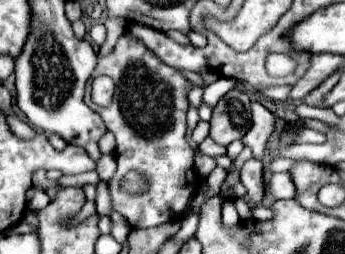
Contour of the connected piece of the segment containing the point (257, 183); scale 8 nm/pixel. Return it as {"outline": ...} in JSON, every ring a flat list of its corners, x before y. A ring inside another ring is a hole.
{"outline":[[247,160,241,168,241,184,247,188,249,202,259,204,265,196,265,182,263,182,263,162]]}

